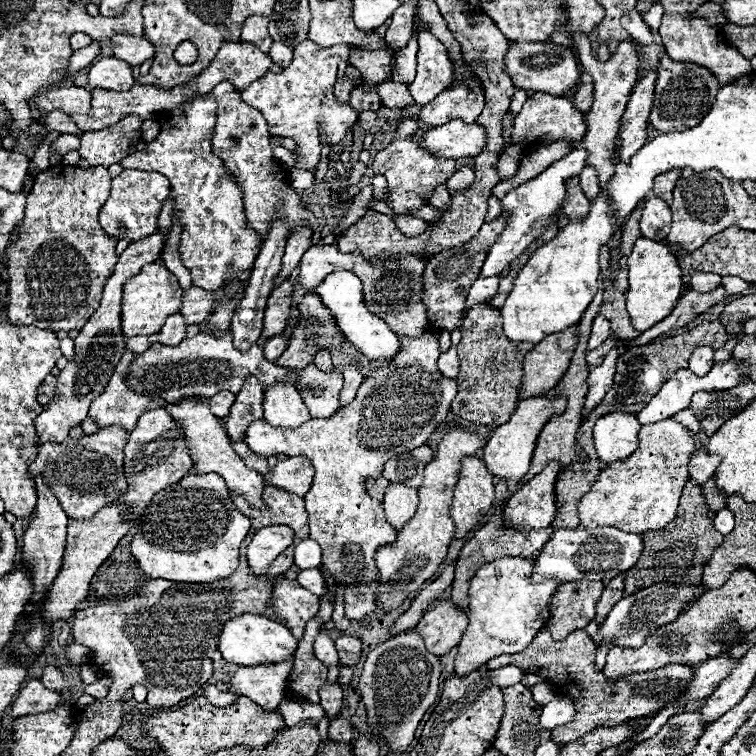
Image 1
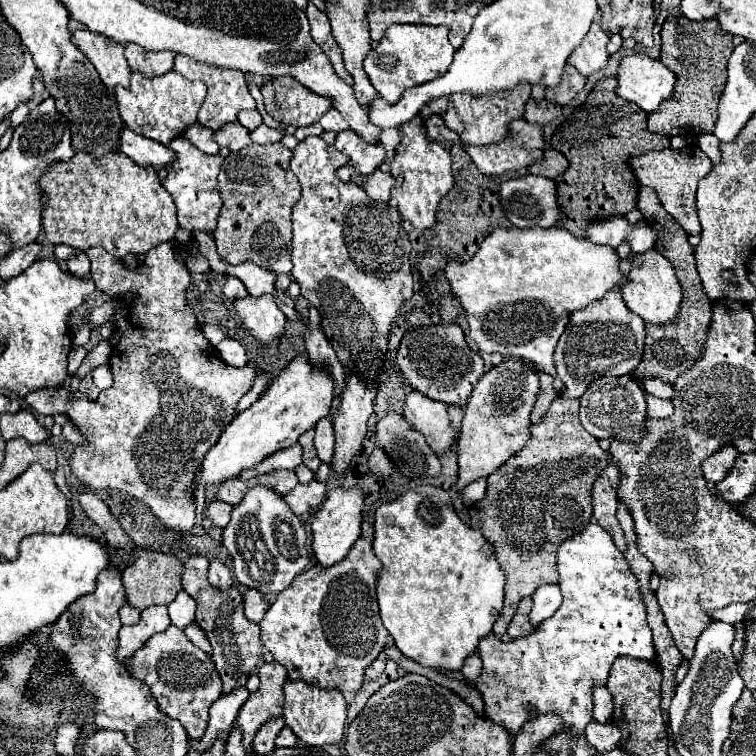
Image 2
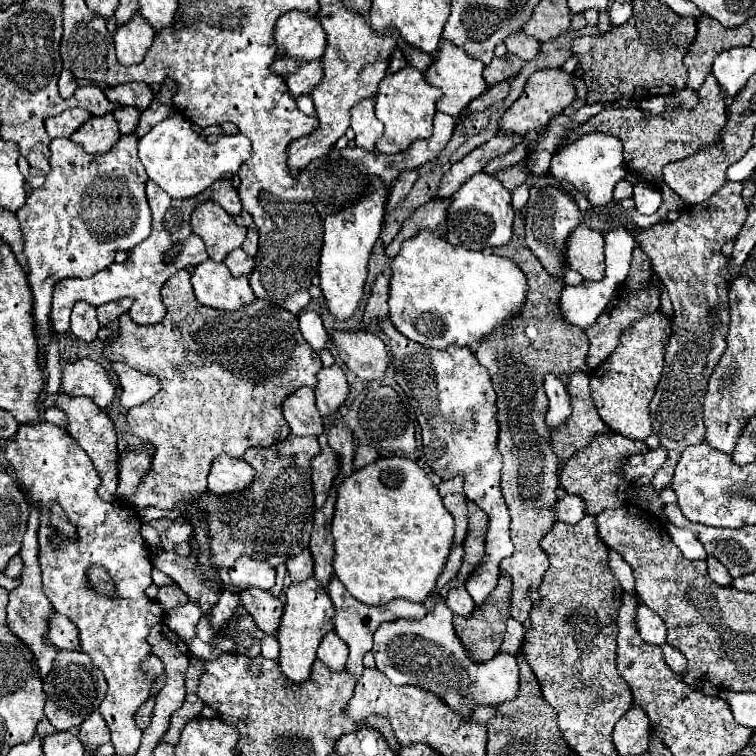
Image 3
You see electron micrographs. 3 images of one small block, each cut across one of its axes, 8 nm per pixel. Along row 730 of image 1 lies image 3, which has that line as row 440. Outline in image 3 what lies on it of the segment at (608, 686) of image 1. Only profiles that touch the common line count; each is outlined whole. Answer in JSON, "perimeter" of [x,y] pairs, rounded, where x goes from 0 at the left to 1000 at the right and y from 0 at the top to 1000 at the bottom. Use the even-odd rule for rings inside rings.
{"perimeter":[[[757,495],[751,500],[751,521],[757,532],[757,548],[743,563],[730,569],[730,593],[741,614],[749,614],[754,603],[772,595],[772,590],[783,585],[786,574],[799,569],[804,571],[804,563],[791,553],[786,540],[786,529],[778,513],[778,495]]]}

